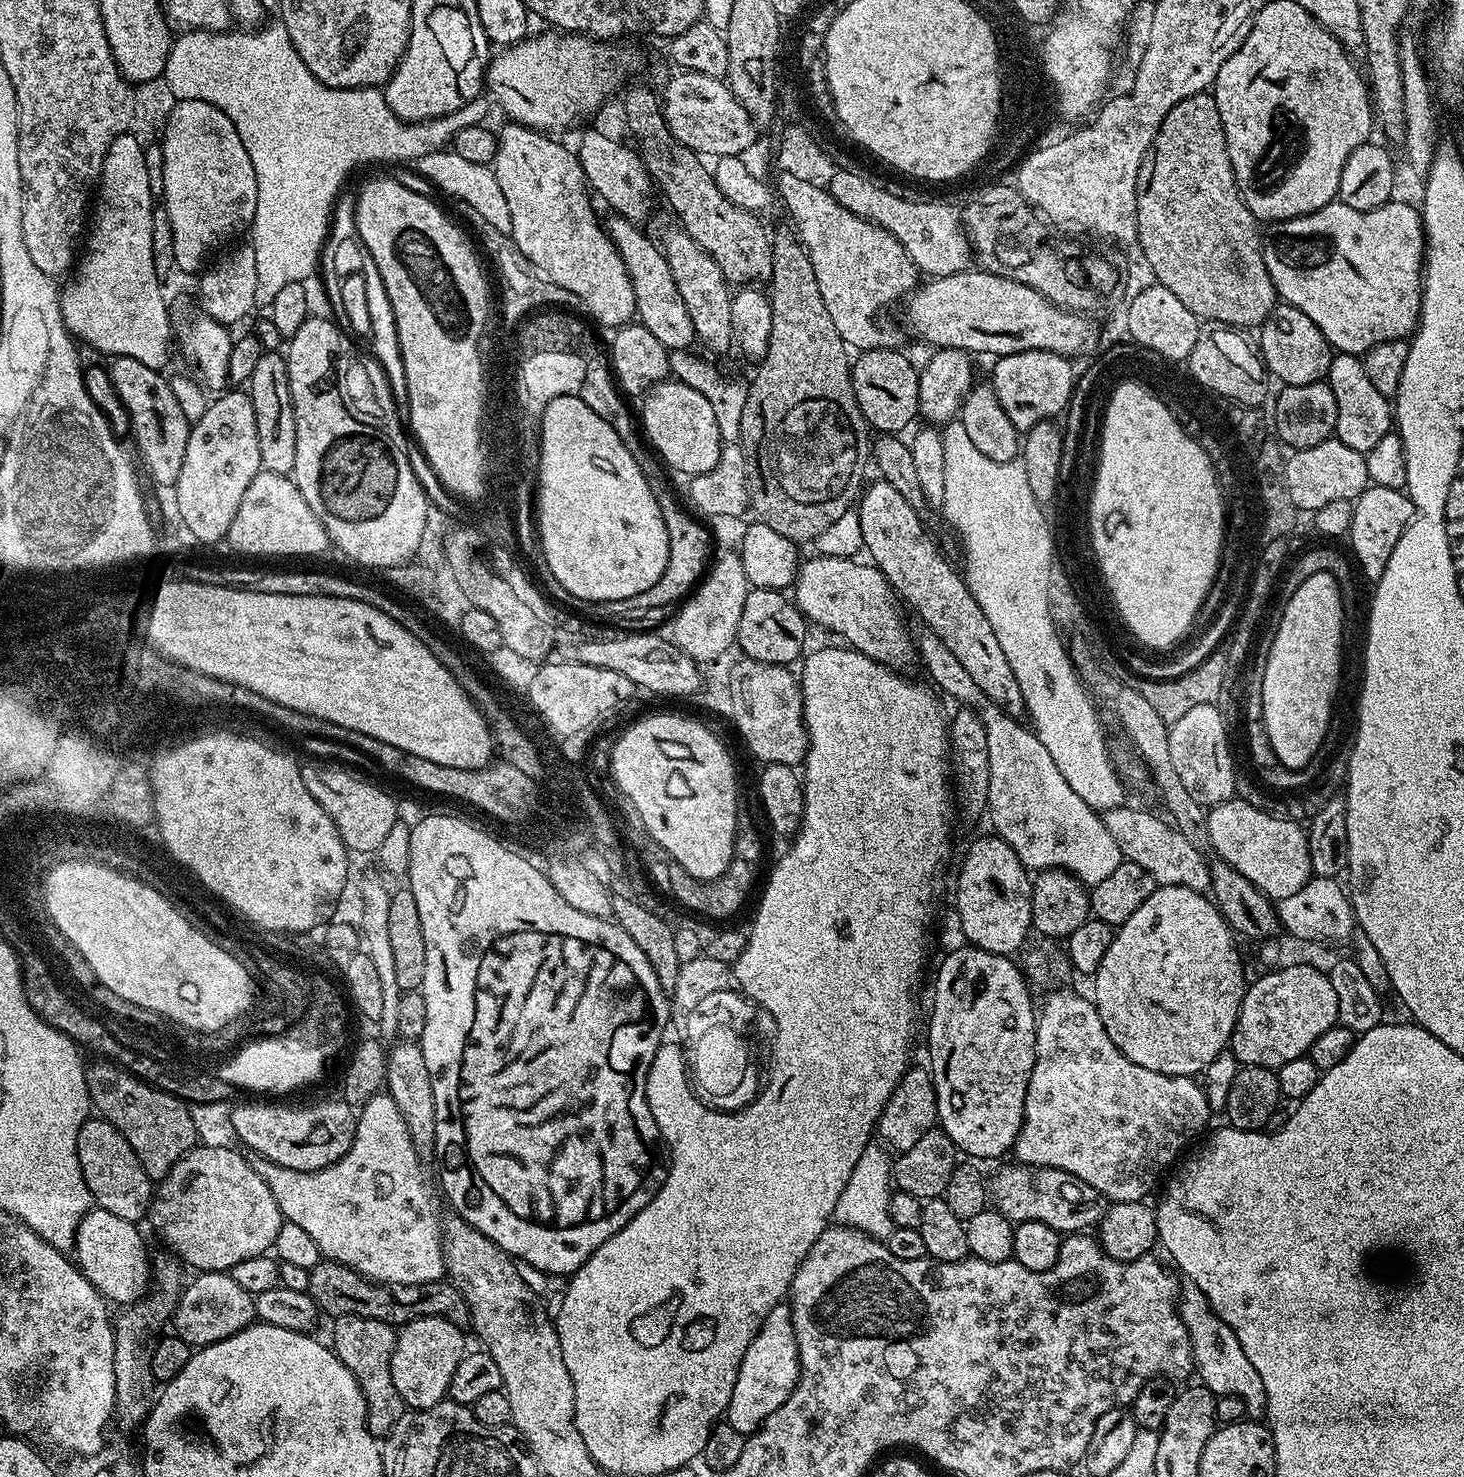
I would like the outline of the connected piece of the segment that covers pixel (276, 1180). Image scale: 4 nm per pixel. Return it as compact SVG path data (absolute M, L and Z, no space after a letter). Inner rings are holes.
M381 1094L367 1100L359 1109L352 1148L342 1158L338 1158L338 1162L334 1162L322 1170L303 1172L302 1170L290 1170L286 1166L278 1166L274 1162L265 1160L263 1156L253 1155L250 1161L252 1168L258 1170L262 1182L266 1182L266 1186L270 1186L270 1194L274 1194L274 1202L278 1202L278 1210L280 1211L281 1217L287 1223L306 1230L306 1234L310 1234L310 1238L314 1238L314 1242L318 1242L320 1254L323 1259L333 1260L342 1266L352 1268L358 1274L362 1274L366 1279L375 1283L387 1284L389 1286L403 1286L405 1284L429 1284L435 1280L445 1279L446 1276L442 1215L440 1216L439 1210L436 1209L436 1200L432 1197L432 1188L428 1185L427 1178L424 1177L424 1168L420 1165L419 1155L421 1156L421 1153L418 1151L416 1143L410 1138L410 1130L402 1118L402 1114L398 1110L394 1098L387 1094Z

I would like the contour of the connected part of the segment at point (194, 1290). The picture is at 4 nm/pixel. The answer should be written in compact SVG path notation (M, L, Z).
M201 1272L195 1277L197 1280L187 1285L181 1291L180 1303L176 1306L174 1317L175 1335L182 1338L182 1342L191 1344L193 1349L204 1348L207 1344L218 1342L222 1338L230 1338L242 1330L246 1330L256 1320L256 1302L252 1293L242 1290L238 1282L228 1272Z

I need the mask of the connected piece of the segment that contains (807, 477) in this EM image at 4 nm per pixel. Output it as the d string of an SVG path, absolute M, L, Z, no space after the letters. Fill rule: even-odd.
M795 231L775 233L772 236L772 274L770 277L770 299L772 301L772 329L766 346L764 359L759 361L756 373L752 381L747 381L747 394L745 406L742 407L741 434L739 443L744 447L744 453L748 459L748 493L752 499L751 511L757 512L759 523L770 526L770 530L778 530L782 538L790 538L797 546L804 546L804 543L815 542L826 530L826 526L834 526L842 514L853 511L858 497L862 492L864 480L864 463L870 460L870 429L864 421L862 410L856 401L854 386L852 385L852 364L850 363L849 349L844 340L834 330L834 321L826 311L826 302L822 302L822 290L818 290L818 278L814 278L814 266L808 257L808 251L800 243Z

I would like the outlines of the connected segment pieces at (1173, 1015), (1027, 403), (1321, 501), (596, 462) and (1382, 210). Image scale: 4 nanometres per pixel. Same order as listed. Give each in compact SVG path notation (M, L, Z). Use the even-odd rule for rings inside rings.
M1169 884L1157 886L1154 894L1150 894L1150 898L1146 898L1146 902L1142 902L1142 906L1138 906L1138 910L1134 910L1134 914L1130 914L1130 918L1126 918L1126 922L1115 929L1110 950L1106 950L1106 955L1102 957L1102 966L1098 966L1094 977L1094 983L1096 983L1094 1003L1102 1018L1102 1026L1106 1026L1106 1034L1110 1034L1110 1042L1114 1042L1114 1046L1118 1046L1118 1050L1122 1050L1122 1054L1126 1054L1130 1062L1138 1066L1146 1066L1146 1070L1158 1070L1158 1074L1167 1076L1195 1077L1203 1073L1204 1068L1210 1066L1210 1062L1214 1062L1214 1058L1218 1058L1218 1054L1229 1047L1232 1031L1238 1022L1238 1010L1242 1006L1246 987L1244 960L1236 949L1235 939L1237 940L1234 929L1205 893L1195 892L1186 886L1170 886Z
M1022 350L1018 354L1001 356L992 368L990 383L996 391L1002 410L1006 410L1006 418L1014 422L1017 432L1029 432L1038 422L1052 420L1063 413L1069 405L1076 383L1074 374L1067 357L1054 354L1050 350Z
M1333 438L1318 446L1293 451L1291 455L1284 464L1282 477L1286 480L1290 498L1297 510L1304 511L1305 508L1305 513L1311 514L1326 506L1326 502L1338 502L1338 498L1355 501L1356 497L1362 495L1364 489L1369 487L1365 453L1350 450L1350 446L1340 440Z
M579 395L554 397L546 406L540 420L540 466L538 469L538 487L535 489L535 519L538 521L539 551L543 554L546 568L554 578L575 598L582 602L616 600L633 598L642 591L650 590L662 577L666 570L670 554L670 538L666 534L666 522L662 520L662 510L658 506L658 498L654 498L654 490L650 490L650 482L634 460L634 455L623 445L622 439L609 422L603 421L590 410Z
M1399 198L1393 199L1391 202L1378 206L1374 210L1367 212L1366 210L1353 210L1351 206L1339 202L1333 202L1322 206L1322 210L1314 210L1310 214L1305 216L1299 216L1298 218L1290 218L1289 220L1278 220L1271 225L1272 228L1269 232L1266 232L1266 239L1263 241L1264 246L1264 261L1266 262L1266 270L1270 274L1272 279L1272 285L1276 288L1276 295L1283 303L1293 304L1298 310L1302 310L1302 314L1306 314L1310 318L1310 322L1314 322L1314 326L1318 326L1318 330L1322 330L1322 334L1328 339L1328 343L1332 345L1333 349L1340 352L1348 352L1351 356L1363 357L1364 353L1368 352L1376 344L1382 342L1390 342L1391 340L1408 340L1409 337L1415 333L1420 322L1420 294L1422 291L1422 265L1424 262L1424 218L1419 207L1416 208L1412 204L1403 204Z

